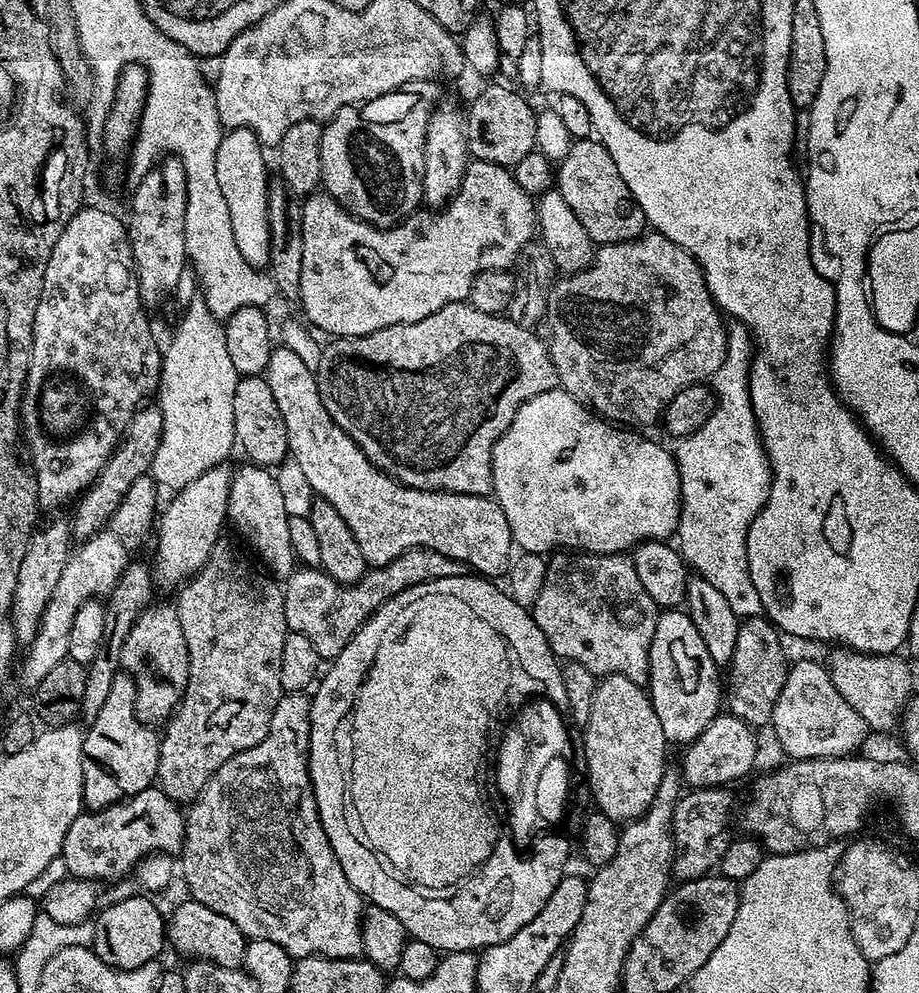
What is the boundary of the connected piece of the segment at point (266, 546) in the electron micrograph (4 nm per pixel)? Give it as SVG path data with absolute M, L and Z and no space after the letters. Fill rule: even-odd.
M244 462L240 469L232 472L232 481L229 486L227 519L248 539L248 544L260 556L261 560L270 568L275 577L286 578L295 571L296 559L293 547L290 546L290 522L286 502L282 502L282 490L278 490L275 475L269 469L258 464Z

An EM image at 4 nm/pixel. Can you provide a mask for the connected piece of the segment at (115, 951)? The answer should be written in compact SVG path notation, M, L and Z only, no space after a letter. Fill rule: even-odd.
M147 895L124 896L113 902L109 908L100 912L96 920L95 930L90 936L90 947L102 962L111 968L121 968L122 971L134 970L138 966L146 966L157 959L163 948L166 948L166 916L160 913L160 908Z

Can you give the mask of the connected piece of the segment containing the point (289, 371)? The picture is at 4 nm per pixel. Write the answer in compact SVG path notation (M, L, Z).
M283 346L273 347L272 353L269 354L268 358L266 379L270 390L274 393L274 402L278 402L278 411L282 413L282 422L286 422L288 451L291 459L296 460L298 466L302 466L302 470L306 473L306 478L310 482L313 493L315 493L319 499L330 502L330 506L334 506L334 510L338 510L338 514L342 514L342 519L346 522L346 526L350 526L350 530L354 532L354 538L358 540L358 547L362 550L362 558L366 558L368 565L379 566L381 564L389 564L394 558L398 558L403 552L411 548L429 548L430 550L438 550L438 554L446 554L450 558L462 562L471 569L473 573L479 574L485 578L500 578L509 571L510 565L514 559L514 541L512 531L510 530L510 522L506 522L506 514L500 508L499 504L496 503L495 499L486 496L471 496L470 494L454 494L453 492L418 490L417 488L408 488L406 485L400 484L397 480L390 479L386 473L372 465L370 458L366 458L366 454L362 454L362 450L354 442L354 438L350 438L350 434L346 434L342 430L342 426L338 426L334 422L334 418L330 418L326 406L318 394L318 382L316 381L315 371L308 368L306 362L302 362L302 358L298 358L298 354L294 354L294 350Z

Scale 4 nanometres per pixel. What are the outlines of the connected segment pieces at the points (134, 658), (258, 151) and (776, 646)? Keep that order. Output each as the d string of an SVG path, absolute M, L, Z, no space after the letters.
M171 603L155 604L144 608L130 628L122 645L120 667L132 677L136 687L136 719L149 726L164 726L172 719L172 713L184 697L186 682L190 678L190 650L186 650L186 634L182 634L182 622L178 622L175 607Z
M248 128L225 131L220 140L214 170L218 170L218 186L230 210L230 230L234 230L234 243L238 254L251 268L263 269L270 258L270 226L268 225L268 164L264 161L265 149Z
M757 616L741 619L734 658L726 668L727 711L742 718L742 722L754 730L767 729L771 725L774 706L782 694L782 686L786 686L790 659L784 653L779 638L778 629L771 620Z

